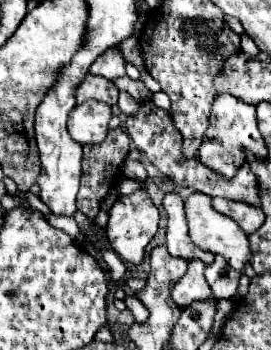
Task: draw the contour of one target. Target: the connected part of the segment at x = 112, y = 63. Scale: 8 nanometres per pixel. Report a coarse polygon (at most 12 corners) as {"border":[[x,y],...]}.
{"border":[[108,49],[90,73],[114,79],[126,73],[120,49]]}

